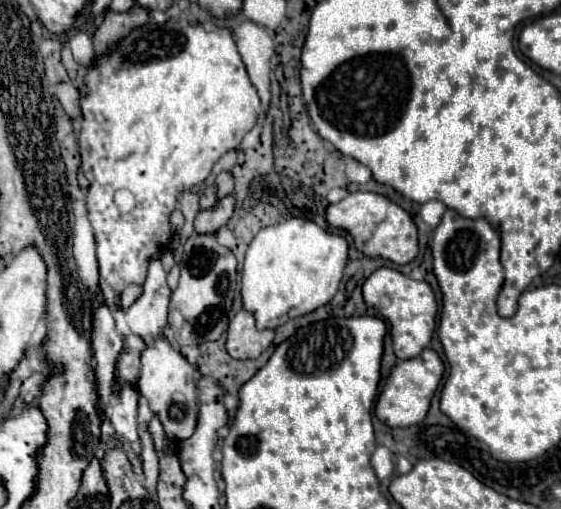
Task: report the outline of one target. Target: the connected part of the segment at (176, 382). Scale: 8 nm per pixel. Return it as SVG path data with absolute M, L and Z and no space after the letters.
M158 338L150 346L146 346L140 354L140 362L142 362L142 374L138 380L140 394L148 400L150 410L158 416L168 440L174 444L188 440L198 424L198 402L196 402L196 380L194 380L196 370L164 338Z

